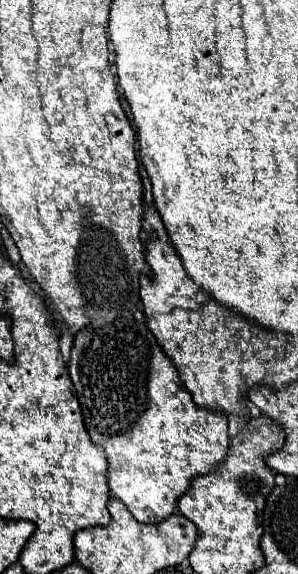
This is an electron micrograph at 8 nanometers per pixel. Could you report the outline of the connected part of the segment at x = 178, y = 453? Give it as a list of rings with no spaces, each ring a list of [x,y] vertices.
[[[120,318],[114,326],[94,328],[76,336],[68,364],[86,430],[96,446],[102,446],[108,460],[108,484],[112,494],[126,504],[142,524],[158,524],[174,514],[178,498],[190,488],[192,478],[210,474],[228,454],[228,418],[194,406],[172,362],[164,356],[156,338],[144,322]]]

